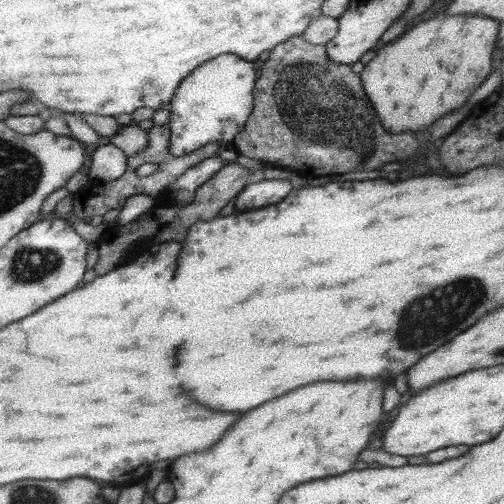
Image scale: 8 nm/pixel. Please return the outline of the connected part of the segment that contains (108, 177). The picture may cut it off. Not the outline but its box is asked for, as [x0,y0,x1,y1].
[85,144,126,183]

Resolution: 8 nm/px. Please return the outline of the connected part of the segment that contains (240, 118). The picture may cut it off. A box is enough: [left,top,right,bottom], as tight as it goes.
[167,54,255,155]

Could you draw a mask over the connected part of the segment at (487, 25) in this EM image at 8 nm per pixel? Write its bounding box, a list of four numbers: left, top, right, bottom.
[357,13,498,134]

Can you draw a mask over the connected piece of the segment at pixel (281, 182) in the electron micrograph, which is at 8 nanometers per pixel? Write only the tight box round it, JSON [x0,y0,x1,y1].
[234,178,291,212]

